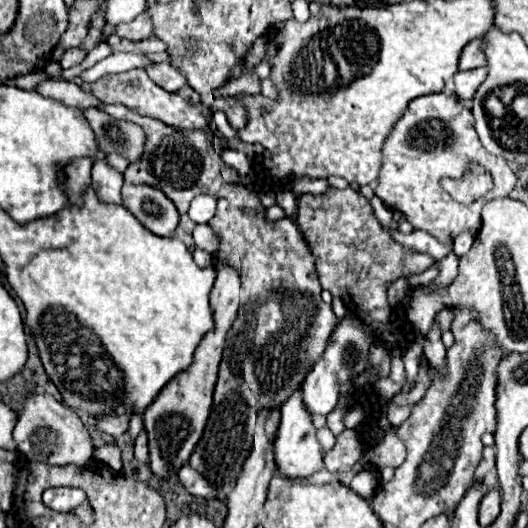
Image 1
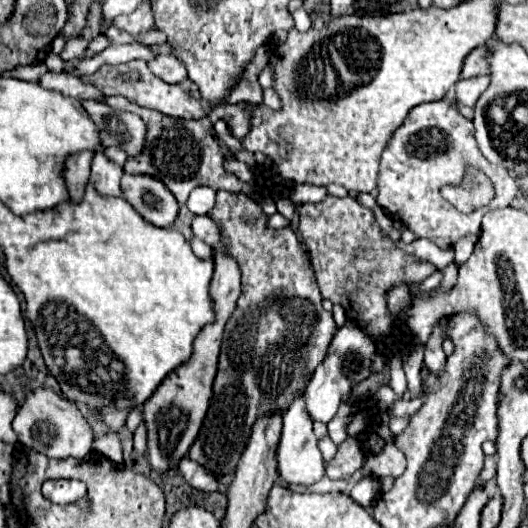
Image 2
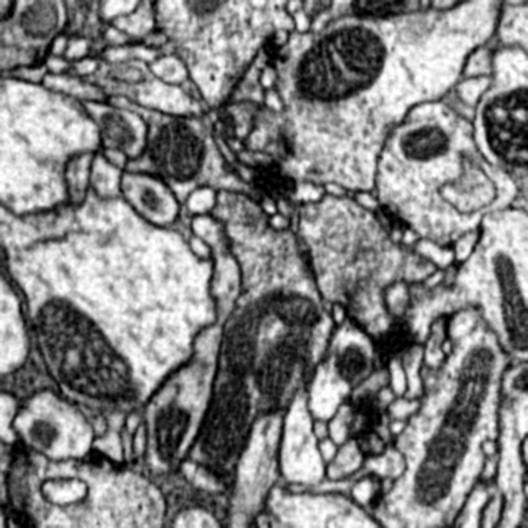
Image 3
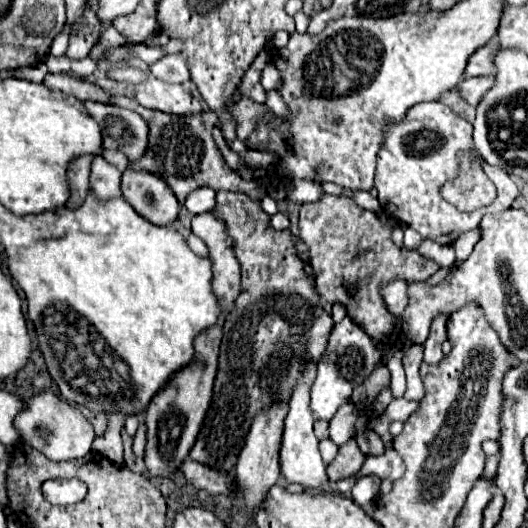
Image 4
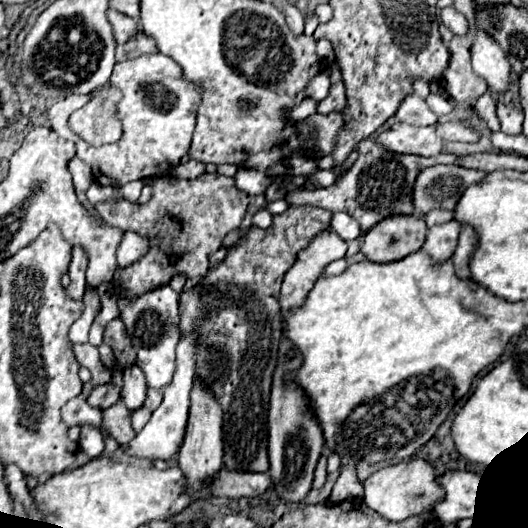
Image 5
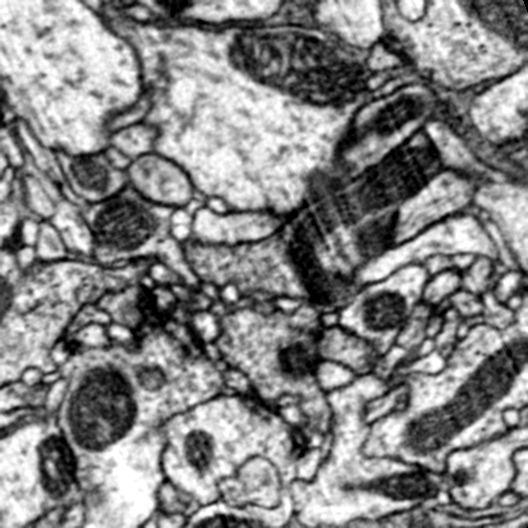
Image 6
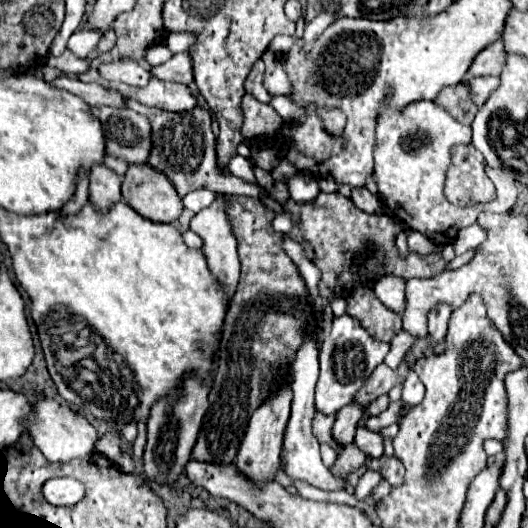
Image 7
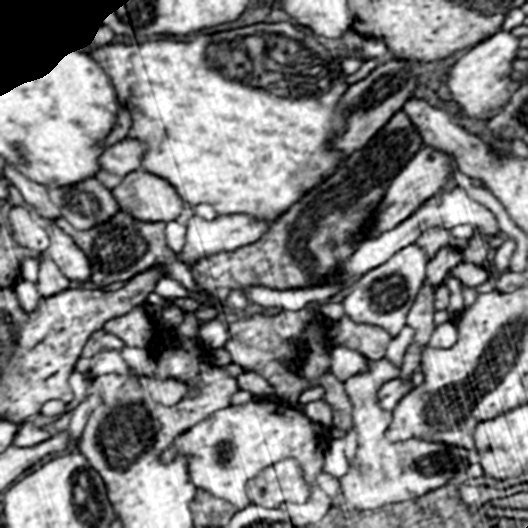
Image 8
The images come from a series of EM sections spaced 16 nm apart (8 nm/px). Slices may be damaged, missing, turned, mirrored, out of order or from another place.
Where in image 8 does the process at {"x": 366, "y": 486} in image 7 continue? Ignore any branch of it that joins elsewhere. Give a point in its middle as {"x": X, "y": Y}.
{"x": 504, "y": 254}

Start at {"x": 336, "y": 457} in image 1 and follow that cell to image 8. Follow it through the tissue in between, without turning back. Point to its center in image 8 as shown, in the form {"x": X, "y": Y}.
{"x": 477, "y": 250}

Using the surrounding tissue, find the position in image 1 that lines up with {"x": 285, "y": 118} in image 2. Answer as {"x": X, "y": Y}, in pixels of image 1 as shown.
{"x": 284, "y": 110}

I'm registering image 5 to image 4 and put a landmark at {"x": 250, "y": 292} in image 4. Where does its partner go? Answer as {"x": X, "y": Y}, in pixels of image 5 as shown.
{"x": 267, "y": 295}

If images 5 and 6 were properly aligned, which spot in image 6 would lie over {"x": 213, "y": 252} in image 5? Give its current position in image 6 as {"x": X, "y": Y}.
{"x": 286, "y": 310}

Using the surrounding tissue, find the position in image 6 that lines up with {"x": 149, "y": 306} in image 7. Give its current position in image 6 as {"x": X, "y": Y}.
{"x": 264, "y": 142}

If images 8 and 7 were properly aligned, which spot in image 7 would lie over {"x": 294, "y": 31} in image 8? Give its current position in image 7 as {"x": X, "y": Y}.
{"x": 72, "y": 400}

